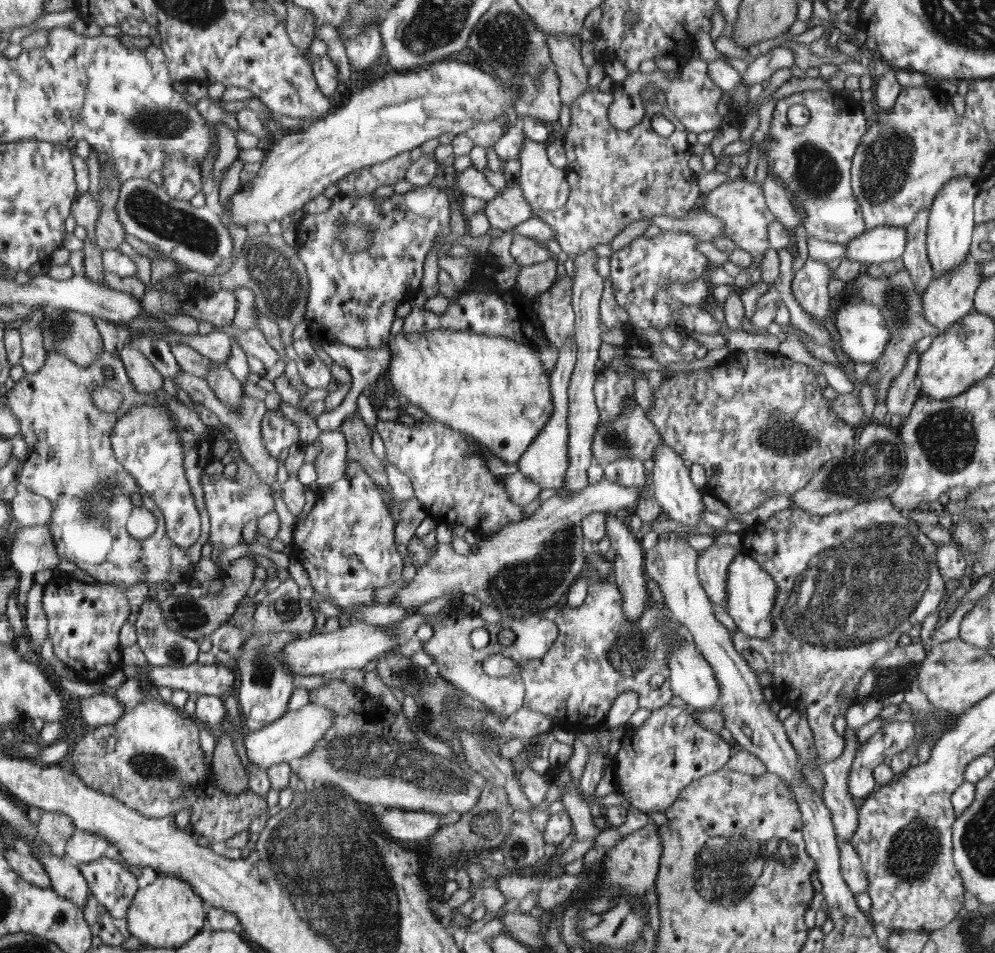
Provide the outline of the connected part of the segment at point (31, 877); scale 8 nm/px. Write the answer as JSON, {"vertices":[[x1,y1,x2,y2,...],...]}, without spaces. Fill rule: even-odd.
{"vertices":[[14,842,10,845,10,850,4,850,3,855,20,878,27,879,28,882,39,887,50,888,52,886,44,866,34,856,34,852,30,852,26,842]]}

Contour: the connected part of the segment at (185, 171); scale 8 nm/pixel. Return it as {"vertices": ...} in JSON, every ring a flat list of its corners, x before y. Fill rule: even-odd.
{"vertices":[[174,154,162,166,163,186,146,178,132,178,121,185,116,214,126,233,156,246,188,270,204,275,223,274,233,267,234,244,220,217,222,206,218,206,218,190,208,192,208,206,197,208,189,201,201,190,201,173,198,164,192,166,186,158]]}

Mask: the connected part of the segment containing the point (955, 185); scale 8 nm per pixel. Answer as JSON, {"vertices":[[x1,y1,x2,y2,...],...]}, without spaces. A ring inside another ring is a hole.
{"vertices":[[952,178,936,196,928,210,927,223,927,255,932,266,933,276,950,274,958,264,969,256,975,230,974,202,979,191,979,185,972,178]]}

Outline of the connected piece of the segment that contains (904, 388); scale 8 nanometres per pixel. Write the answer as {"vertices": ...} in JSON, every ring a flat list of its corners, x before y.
{"vertices":[[916,346,910,350,906,358,906,366,902,368,900,376,894,378,892,386,888,386,888,396,886,396,886,406,891,416,898,414,903,422,910,417,910,412,914,408,914,402,918,398,920,384,917,380,917,370,920,366,920,354]]}

